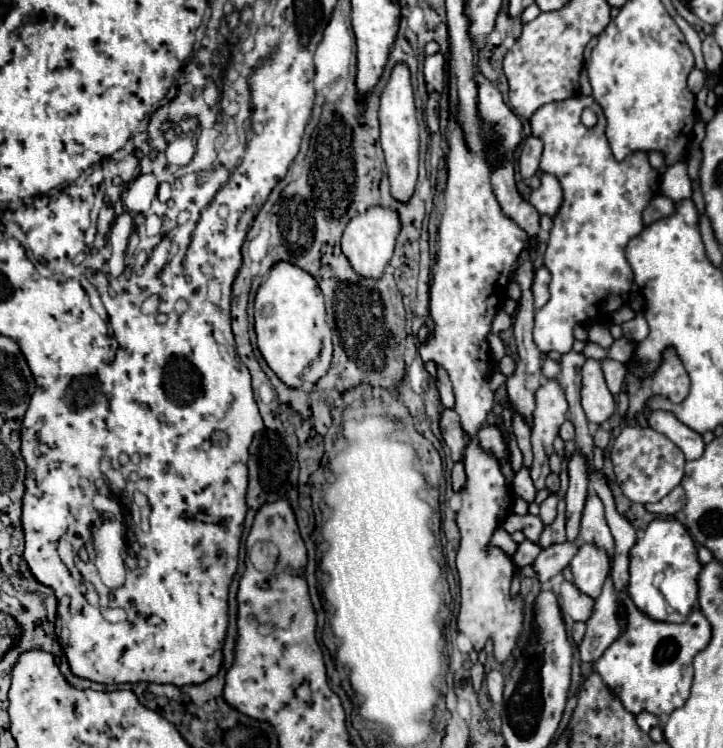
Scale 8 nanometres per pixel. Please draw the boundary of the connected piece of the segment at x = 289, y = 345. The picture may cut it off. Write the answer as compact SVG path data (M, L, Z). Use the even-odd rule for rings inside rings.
M286 260L274 262L268 278L260 284L254 296L254 330L256 330L258 350L262 352L266 364L276 372L276 376L284 384L292 388L302 386L304 382L316 384L318 378L322 378L328 372L332 360L332 344L328 340L328 328L324 320L326 320L324 298L312 274L302 272L302 268L298 268L296 264L286 264Z

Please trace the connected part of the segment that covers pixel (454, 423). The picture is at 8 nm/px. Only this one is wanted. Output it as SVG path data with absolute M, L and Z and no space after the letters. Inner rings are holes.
M444 410L444 412L442 412L440 432L442 432L442 436L444 436L446 446L450 448L452 460L454 460L454 462L460 462L462 456L464 456L466 442L464 442L464 432L462 432L462 428L460 428L460 418L458 418L458 414L456 414L454 410Z

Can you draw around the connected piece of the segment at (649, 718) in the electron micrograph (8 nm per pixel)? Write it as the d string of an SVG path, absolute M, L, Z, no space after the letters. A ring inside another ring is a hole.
M640 712L640 714L636 714L636 722L638 722L638 726L640 726L644 732L650 732L652 726L660 724L660 718L654 716L654 714L650 714L650 712Z

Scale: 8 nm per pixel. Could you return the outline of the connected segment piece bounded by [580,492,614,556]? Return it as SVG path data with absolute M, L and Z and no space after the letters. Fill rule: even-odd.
M590 492L586 498L586 506L582 512L582 522L580 522L580 538L584 542L604 548L608 556L612 556L614 552L614 540L604 518L604 504L596 492Z

